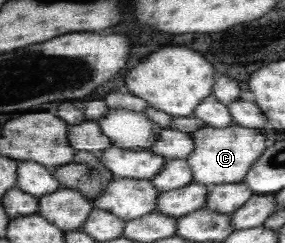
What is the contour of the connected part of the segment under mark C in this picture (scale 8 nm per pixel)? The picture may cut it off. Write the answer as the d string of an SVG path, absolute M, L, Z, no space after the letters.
M236 124L224 129L206 126L204 129L193 131L192 137L194 141L198 141L198 149L194 149L193 155L187 157L188 165L192 169L194 182L206 186L244 181L250 166L256 163L267 148L263 133Z

